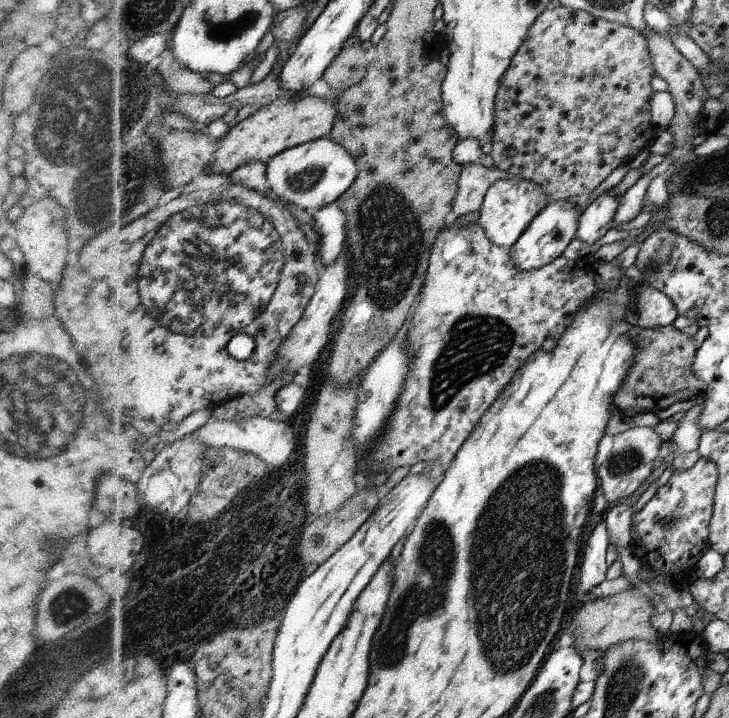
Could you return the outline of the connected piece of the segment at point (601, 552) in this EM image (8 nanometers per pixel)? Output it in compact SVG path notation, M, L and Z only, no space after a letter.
M603 520L594 528L584 548L584 562L580 564L579 593L588 595L596 586L606 581L609 544L608 530Z

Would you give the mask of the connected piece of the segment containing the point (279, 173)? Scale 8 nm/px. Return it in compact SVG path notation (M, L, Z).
M331 137L330 140L320 138L310 143L302 144L289 149L272 159L267 166L267 178L271 188L284 200L297 205L302 209L320 208L321 210L336 203L359 180L359 162L354 155L342 144Z

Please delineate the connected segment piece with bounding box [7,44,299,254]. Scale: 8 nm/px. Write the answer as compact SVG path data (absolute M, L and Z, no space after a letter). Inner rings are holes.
M82 44L78 48L63 48L53 58L49 70L44 74L29 110L24 110L18 115L15 122L11 143L18 144L24 150L25 164L22 176L28 188L19 202L7 212L10 222L15 224L26 208L42 198L58 200L58 204L66 210L68 251L79 254L94 236L98 236L104 230L126 228L128 224L146 216L152 210L156 211L160 207L160 200L174 188L161 143L171 135L164 127L162 130L158 129L157 135L152 138L148 134L152 122L163 121L166 112L176 112L189 117L199 126L208 126L211 122L221 119L231 108L242 110L244 106L251 106L254 110L263 109L279 101L299 98L295 91L283 88L281 78L282 74L272 71L261 83L249 84L226 98L190 93L170 96L163 73L159 69L150 68L148 64L133 60L122 48L94 51L83 47Z

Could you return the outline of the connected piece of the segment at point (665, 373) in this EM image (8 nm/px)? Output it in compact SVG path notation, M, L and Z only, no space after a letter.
M673 325L654 329L632 326L627 333L633 336L639 350L620 392L614 398L616 406L626 417L648 412L659 414L672 404L703 396L706 386L693 376L691 370L697 352L692 337L676 330Z

